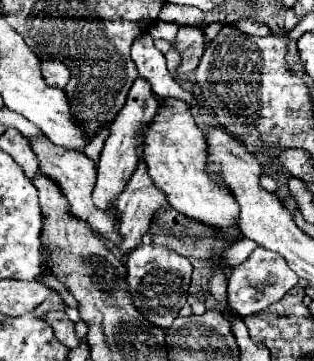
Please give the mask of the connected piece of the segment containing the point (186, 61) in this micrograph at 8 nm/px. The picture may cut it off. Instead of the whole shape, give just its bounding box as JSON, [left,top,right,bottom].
[175,26,205,74]

